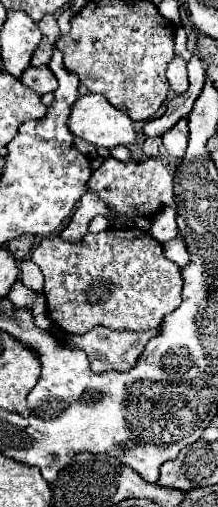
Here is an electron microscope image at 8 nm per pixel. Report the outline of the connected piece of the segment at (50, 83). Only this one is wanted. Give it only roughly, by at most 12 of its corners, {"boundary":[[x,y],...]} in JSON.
{"boundary":[[47,65],[27,67],[21,81],[35,93],[57,89],[57,79]]}

